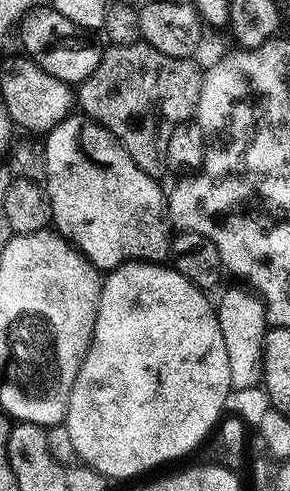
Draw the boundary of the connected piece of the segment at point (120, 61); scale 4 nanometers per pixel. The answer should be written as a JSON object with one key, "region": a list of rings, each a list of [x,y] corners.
{"region":[[[143,42],[105,47],[98,70],[78,86],[79,111],[103,126],[146,174],[163,177],[163,172],[169,171],[166,146],[170,146],[174,126],[196,115],[202,68],[194,61],[162,54],[162,50]]]}

